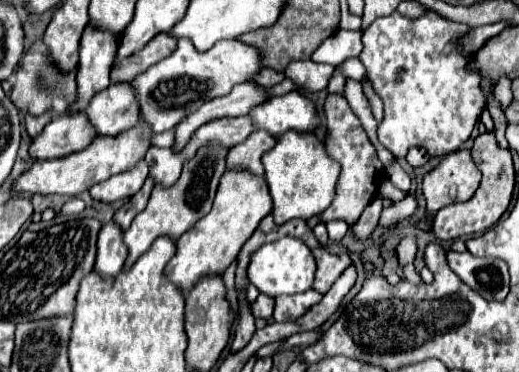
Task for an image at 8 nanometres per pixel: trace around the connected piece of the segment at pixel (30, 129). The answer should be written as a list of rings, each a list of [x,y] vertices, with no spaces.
[[[46,113],[46,115],[42,115],[42,117],[34,117],[34,115],[26,115],[26,119],[24,119],[24,125],[26,125],[26,133],[30,135],[30,137],[36,137],[40,131],[42,131],[42,127],[48,123],[52,119],[52,115],[50,113]]]

